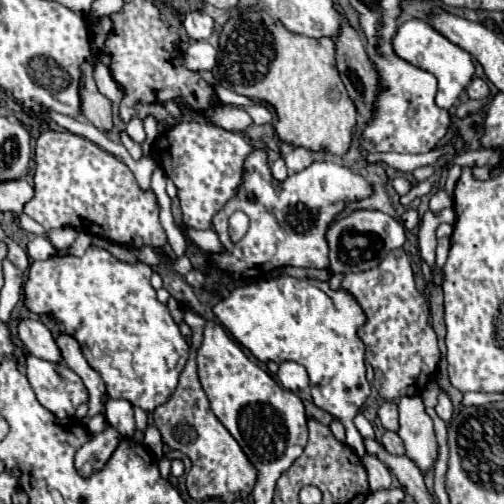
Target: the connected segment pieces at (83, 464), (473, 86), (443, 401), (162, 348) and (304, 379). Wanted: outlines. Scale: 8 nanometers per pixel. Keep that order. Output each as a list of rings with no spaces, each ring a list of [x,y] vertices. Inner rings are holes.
[[[106,426],[106,430],[100,434],[92,434],[92,438],[76,452],[78,474],[88,478],[94,472],[100,472],[112,458],[114,450],[118,448],[120,438],[122,436],[112,426]]]
[[[474,78],[474,80],[470,82],[470,86],[466,88],[466,92],[468,92],[470,98],[486,98],[486,96],[490,94],[488,84],[486,84],[482,78]]]
[[[440,390],[440,398],[438,398],[436,412],[440,414],[440,418],[442,418],[444,422],[448,422],[450,416],[452,416],[452,400],[450,400],[450,396],[446,394],[446,390]]]
[[[90,246],[82,258],[72,256],[72,254],[56,254],[44,262],[32,262],[28,280],[24,284],[24,304],[28,310],[36,314],[54,314],[54,320],[62,324],[64,332],[72,334],[90,362],[92,368],[96,368],[106,382],[106,390],[112,398],[128,400],[134,406],[140,406],[146,412],[152,412],[156,406],[166,402],[170,394],[174,392],[178,384],[180,370],[184,370],[186,360],[188,360],[188,344],[184,336],[178,330],[178,324],[172,320],[168,308],[158,302],[156,290],[150,284],[152,268],[140,260],[136,262],[122,262],[116,256],[112,256],[104,248]],[[134,348],[134,370],[130,376],[124,376],[116,366],[114,366],[114,356],[112,352],[116,350],[130,350]]]
[[[282,362],[280,370],[278,370],[278,380],[284,388],[292,390],[292,392],[300,392],[308,386],[308,374],[306,368],[296,364],[296,362]]]

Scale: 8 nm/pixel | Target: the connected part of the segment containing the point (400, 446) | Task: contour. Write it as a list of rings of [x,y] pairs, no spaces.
[[[384,432],[384,436],[382,436],[380,442],[382,442],[382,446],[390,454],[394,454],[394,456],[402,456],[404,454],[404,442],[402,442],[402,438],[396,432]]]

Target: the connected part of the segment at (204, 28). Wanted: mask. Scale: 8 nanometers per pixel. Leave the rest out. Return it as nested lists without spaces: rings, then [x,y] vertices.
[[[192,10],[184,16],[184,28],[190,38],[194,40],[208,40],[212,34],[212,16],[208,16],[204,10]]]

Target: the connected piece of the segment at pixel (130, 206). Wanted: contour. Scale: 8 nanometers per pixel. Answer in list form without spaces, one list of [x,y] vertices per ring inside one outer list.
[[[56,130],[42,132],[34,152],[36,196],[26,204],[26,214],[46,230],[72,226],[130,248],[140,248],[142,244],[160,248],[166,244],[166,232],[158,220],[156,196],[138,188],[134,174],[122,160],[86,138]]]

